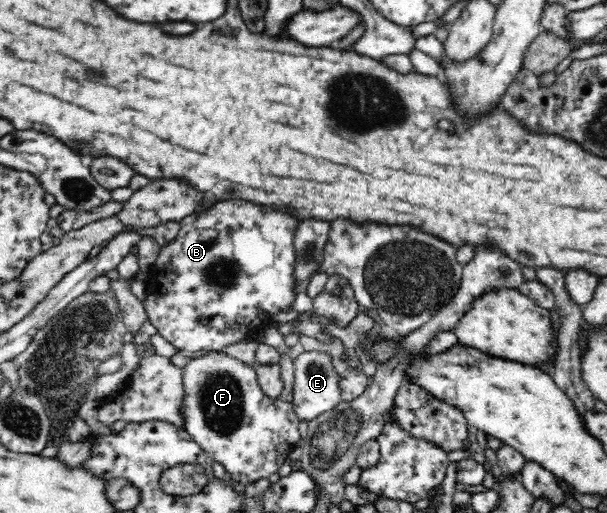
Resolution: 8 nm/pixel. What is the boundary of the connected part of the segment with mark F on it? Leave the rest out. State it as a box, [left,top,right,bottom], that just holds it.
[180,351,300,485]

